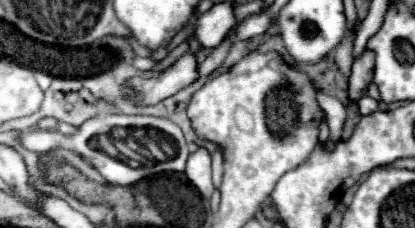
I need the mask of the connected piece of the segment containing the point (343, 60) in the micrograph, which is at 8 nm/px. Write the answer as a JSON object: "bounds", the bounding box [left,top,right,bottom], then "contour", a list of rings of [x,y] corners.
{"bounds":[333,34,355,80],"contour":[[[347,34],[343,40],[341,40],[341,44],[333,50],[333,54],[335,54],[335,64],[339,66],[339,72],[343,74],[343,78],[345,80],[349,80],[349,76],[351,76],[351,44],[353,44],[353,38],[355,38],[355,34]]]}

